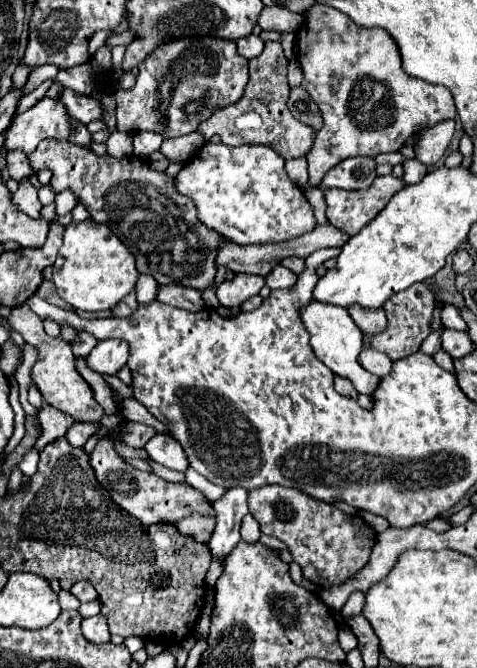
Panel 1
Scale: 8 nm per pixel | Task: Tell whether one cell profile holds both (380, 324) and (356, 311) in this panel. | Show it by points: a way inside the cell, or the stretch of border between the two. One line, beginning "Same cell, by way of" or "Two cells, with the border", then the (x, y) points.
Same cell, by way of (370, 321)

